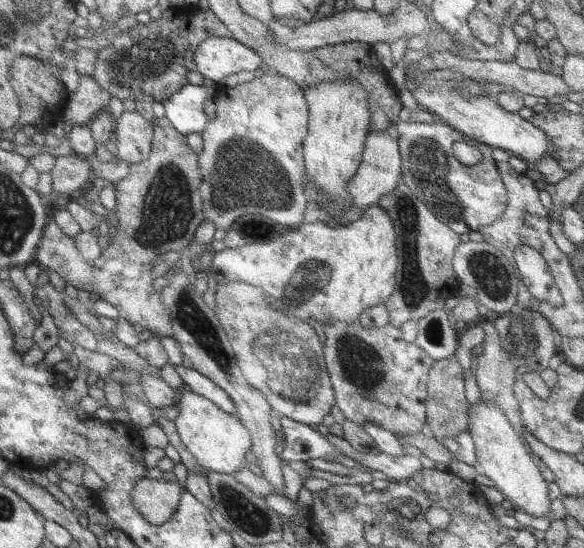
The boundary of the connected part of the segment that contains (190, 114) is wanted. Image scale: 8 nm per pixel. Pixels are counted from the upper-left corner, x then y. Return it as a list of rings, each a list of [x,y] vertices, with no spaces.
[[[186,84],[176,94],[173,94],[164,104],[166,110],[166,117],[172,121],[173,126],[185,135],[203,133],[211,122],[205,105],[209,99],[215,99],[218,89],[215,86],[193,85]]]

